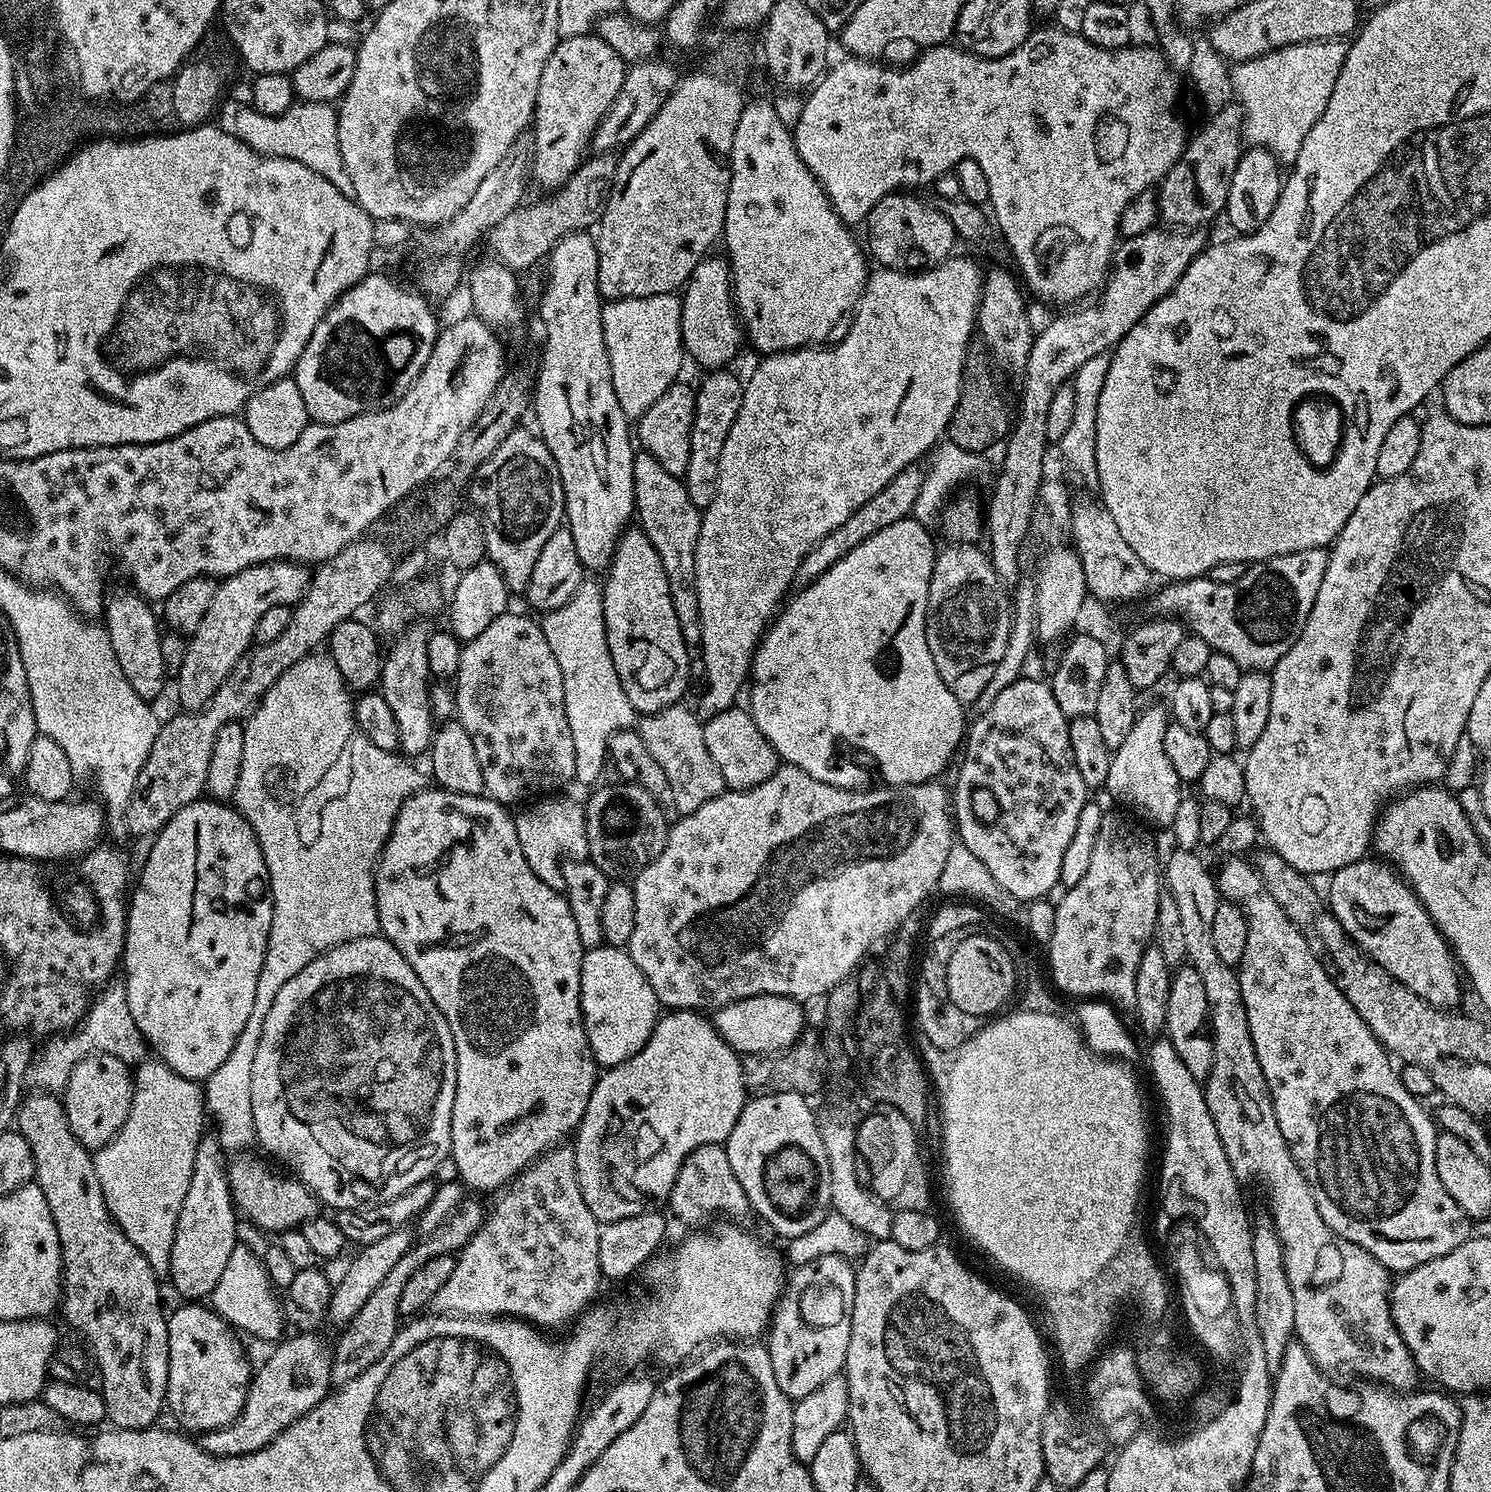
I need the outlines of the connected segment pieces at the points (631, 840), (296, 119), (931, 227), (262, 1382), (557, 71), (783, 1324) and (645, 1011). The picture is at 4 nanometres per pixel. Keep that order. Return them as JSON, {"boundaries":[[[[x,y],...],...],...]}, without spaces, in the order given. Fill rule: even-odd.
{"boundaries":[[[[616,782],[613,788],[599,788],[597,787],[597,792],[586,800],[584,809],[584,821],[588,831],[588,859],[594,866],[598,866],[598,870],[602,870],[602,874],[608,876],[609,881],[628,882],[650,862],[654,862],[658,854],[662,854],[670,824],[669,821],[664,821],[667,820],[666,814],[661,810],[659,802],[650,794],[646,794],[642,786]]],[[[299,101],[281,116],[264,115],[251,106],[241,107],[237,112],[240,113],[236,116],[234,132],[243,144],[248,144],[262,156],[285,156],[302,162],[322,174],[344,196],[354,197],[354,182],[350,182],[350,174],[346,174],[338,146],[337,111],[331,105]]],[[[889,194],[883,196],[870,210],[866,221],[868,228],[867,249],[873,261],[877,260],[884,270],[915,272],[935,268],[953,255],[952,248],[958,243],[955,223],[944,212],[916,196]]],[[[312,1332],[290,1336],[281,1339],[273,1347],[277,1348],[265,1358],[264,1365],[255,1369],[238,1418],[224,1428],[210,1430],[199,1437],[202,1450],[215,1456],[241,1456],[262,1450],[262,1446],[278,1438],[286,1426],[314,1410],[314,1406],[318,1406],[318,1402],[328,1395],[333,1387],[330,1344]]],[[[600,36],[561,39],[542,70],[542,82],[538,82],[530,132],[531,183],[544,190],[555,190],[574,174],[589,155],[592,136],[618,97],[625,73],[624,59],[611,46],[606,46]]],[[[826,1254],[787,1273],[780,1301],[766,1332],[766,1347],[774,1378],[789,1400],[806,1398],[806,1394],[843,1373],[846,1350],[850,1346],[855,1289],[856,1268],[851,1259],[841,1255]]],[[[600,945],[587,949],[582,960],[582,974],[579,975],[579,1000],[582,1006],[583,1024],[586,1030],[588,1049],[597,1065],[612,1067],[633,1057],[646,1044],[660,1017],[660,1003],[650,982],[642,974],[625,949]]]]}

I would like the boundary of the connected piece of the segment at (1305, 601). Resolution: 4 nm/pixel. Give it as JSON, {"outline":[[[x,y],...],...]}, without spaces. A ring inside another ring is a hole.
{"outline":[[[1311,548],[1258,560],[1245,567],[1238,582],[1214,582],[1207,575],[1202,575],[1194,580],[1165,583],[1165,588],[1155,589],[1157,592],[1152,600],[1152,608],[1156,612],[1153,613],[1160,618],[1175,618],[1183,622],[1191,635],[1205,640],[1212,651],[1234,658],[1241,670],[1271,670],[1290,650],[1290,646],[1294,646],[1302,626],[1306,626],[1318,586],[1322,586],[1322,574],[1326,574],[1328,553],[1328,548]]]}

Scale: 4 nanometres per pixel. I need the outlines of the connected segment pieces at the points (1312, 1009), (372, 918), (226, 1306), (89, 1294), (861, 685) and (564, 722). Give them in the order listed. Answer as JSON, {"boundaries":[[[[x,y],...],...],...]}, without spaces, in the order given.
{"boundaries":[[[[1240,854],[1229,855],[1227,859],[1228,861],[1221,866],[1220,872],[1215,873],[1216,886],[1220,889],[1221,897],[1229,904],[1237,904],[1248,918],[1246,948],[1242,950],[1238,975],[1242,990],[1242,1006],[1246,1006],[1246,1022],[1250,1028],[1250,1042],[1254,1042],[1254,1054],[1258,1054],[1258,1066],[1262,1066],[1262,1074],[1266,1078],[1266,1086],[1270,1090],[1274,1118],[1278,1118],[1278,1130],[1282,1130],[1282,1138],[1286,1138],[1286,1146],[1290,1150],[1294,1162],[1298,1162],[1298,1166],[1314,1194],[1318,1214],[1322,1214],[1326,1226],[1330,1226],[1330,1230],[1334,1230],[1334,1234],[1346,1238],[1350,1242],[1362,1246],[1362,1250],[1374,1254],[1374,1258],[1378,1258],[1378,1262],[1382,1262],[1382,1266],[1392,1274],[1409,1272],[1412,1268],[1422,1266],[1434,1258],[1442,1258],[1442,1254],[1450,1254],[1450,1250],[1467,1242],[1471,1233],[1468,1231],[1474,1227],[1474,1224],[1464,1213],[1462,1206],[1458,1206],[1458,1202],[1454,1202],[1454,1198],[1450,1198],[1450,1194],[1446,1194],[1446,1186],[1442,1186],[1442,1182],[1438,1178],[1438,1166],[1436,1165],[1438,1128],[1433,1117],[1429,1113],[1427,1116],[1423,1106],[1420,1105],[1423,1103],[1406,1090],[1404,1083],[1400,1081],[1399,1071],[1395,1067],[1392,1069],[1393,1061],[1384,1045],[1369,1030],[1366,1022],[1362,1022],[1358,1010],[1354,1010],[1354,1006],[1350,1006],[1350,1002],[1344,997],[1342,990],[1338,990],[1338,986],[1328,976],[1322,962],[1318,962],[1318,958],[1314,958],[1310,946],[1306,946],[1306,938],[1300,932],[1299,926],[1290,922],[1290,918],[1286,918],[1286,910],[1282,910],[1282,906],[1278,906],[1278,902],[1274,902],[1270,890],[1266,890],[1266,886],[1262,886],[1262,880],[1253,865],[1248,860],[1244,861],[1245,857]]],[[[309,654],[304,656],[290,670],[286,670],[270,686],[270,690],[260,699],[254,711],[247,717],[243,725],[245,732],[245,746],[243,747],[242,768],[238,774],[237,788],[230,799],[236,811],[243,814],[246,822],[254,830],[258,838],[258,846],[262,850],[262,858],[266,862],[268,871],[268,881],[272,887],[272,921],[270,922],[270,938],[266,946],[266,954],[262,962],[262,974],[258,974],[258,986],[254,990],[254,1010],[250,1010],[250,1018],[246,1021],[246,1026],[242,1026],[242,1034],[238,1034],[238,1042],[234,1042],[234,1047],[230,1049],[230,1054],[226,1054],[226,1062],[214,1070],[208,1079],[203,1081],[202,1091],[204,1093],[204,1106],[207,1115],[216,1123],[220,1147],[225,1151],[234,1154],[244,1154],[249,1151],[251,1144],[257,1143],[256,1131],[254,1130],[254,1106],[250,1102],[250,1077],[254,1070],[254,1054],[258,1054],[258,1038],[262,1038],[262,1022],[266,1022],[266,1013],[270,1006],[274,1006],[274,994],[298,974],[298,970],[303,970],[305,966],[310,966],[314,958],[318,958],[326,950],[338,946],[342,942],[350,942],[354,938],[370,938],[380,932],[380,923],[378,922],[378,906],[376,905],[376,862],[380,859],[380,851],[384,848],[384,843],[390,838],[390,830],[394,826],[394,818],[398,810],[415,792],[420,792],[423,788],[429,787],[430,780],[427,775],[424,776],[415,768],[415,763],[409,762],[403,755],[396,752],[387,752],[378,750],[360,732],[360,727],[356,724],[356,710],[354,707],[354,696],[347,684],[345,684],[338,666],[334,666],[332,657],[327,654]]],[[[237,1242],[214,1286],[210,1307],[231,1324],[237,1333],[245,1337],[253,1336],[256,1340],[276,1342],[285,1335],[284,1312],[280,1309],[280,1300],[276,1296],[279,1296],[277,1289],[273,1288],[272,1280],[266,1274],[263,1259],[254,1250]]],[[[39,1090],[31,1093],[33,1096],[27,1095],[20,1101],[19,1111],[15,1117],[15,1127],[22,1134],[22,1138],[26,1138],[26,1142],[30,1146],[30,1150],[34,1154],[34,1166],[36,1174],[34,1183],[42,1190],[42,1194],[46,1194],[46,1206],[50,1206],[50,1218],[54,1218],[54,1230],[58,1230],[58,1242],[62,1250],[62,1299],[58,1305],[59,1311],[64,1311],[64,1320],[72,1328],[80,1328],[80,1332],[85,1336],[87,1347],[92,1353],[92,1359],[95,1360],[100,1377],[102,1378],[102,1386],[100,1392],[104,1397],[104,1415],[109,1421],[113,1420],[116,1428],[129,1428],[130,1430],[138,1430],[139,1428],[151,1428],[157,1423],[156,1420],[166,1408],[168,1399],[168,1371],[170,1370],[170,1346],[168,1345],[168,1316],[164,1308],[160,1305],[160,1284],[158,1281],[158,1273],[152,1269],[150,1262],[146,1262],[142,1250],[138,1250],[138,1246],[134,1246],[134,1242],[130,1242],[130,1238],[126,1238],[126,1234],[122,1234],[122,1230],[114,1222],[114,1218],[110,1214],[110,1210],[106,1206],[106,1202],[102,1198],[102,1185],[98,1182],[98,1174],[96,1167],[92,1161],[93,1153],[82,1146],[82,1142],[78,1142],[78,1138],[74,1138],[74,1130],[70,1130],[70,1122],[66,1118],[66,1110],[64,1109],[63,1099],[59,1095],[41,1092]]],[[[909,518],[894,522],[894,526],[886,526],[886,530],[878,530],[878,534],[866,538],[862,546],[854,546],[854,550],[850,550],[846,558],[834,562],[834,566],[830,566],[830,570],[826,570],[826,574],[822,574],[812,584],[803,585],[799,589],[800,593],[796,597],[793,595],[779,609],[778,615],[771,621],[770,627],[760,640],[760,645],[756,647],[756,657],[752,660],[750,673],[750,692],[752,688],[750,711],[754,722],[758,730],[762,730],[766,742],[774,746],[783,763],[806,770],[806,774],[818,778],[818,782],[826,782],[839,788],[859,789],[863,785],[860,783],[864,780],[864,768],[873,764],[880,771],[880,776],[884,779],[881,781],[885,785],[927,784],[939,777],[936,775],[951,762],[955,752],[957,755],[965,739],[965,705],[961,704],[958,698],[954,698],[946,682],[942,682],[942,674],[938,674],[938,666],[934,666],[934,654],[930,654],[930,646],[926,642],[930,578],[938,551],[938,544],[932,541],[932,536],[928,532],[931,531],[925,525],[918,523],[914,518]]],[[[515,610],[504,612],[478,638],[461,647],[454,677],[454,712],[466,734],[470,734],[470,742],[474,742],[484,791],[498,803],[523,805],[559,793],[563,784],[571,785],[575,781],[574,737],[570,735],[570,722],[566,718],[562,670],[558,658],[554,658],[554,650],[550,650],[550,642],[546,642],[543,627],[530,617],[519,616]]]]}

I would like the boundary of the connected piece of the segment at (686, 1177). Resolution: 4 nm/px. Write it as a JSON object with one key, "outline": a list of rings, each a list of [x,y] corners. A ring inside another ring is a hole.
{"outline":[[[723,1144],[698,1146],[686,1157],[678,1170],[678,1178],[674,1178],[674,1190],[670,1190],[666,1208],[673,1217],[676,1215],[682,1223],[692,1224],[688,1226],[703,1225],[700,1223],[702,1223],[711,1212],[725,1212],[725,1214],[728,1215],[725,1217],[728,1218],[740,1218],[736,1216],[749,1215],[748,1199],[742,1190],[741,1184],[738,1182],[738,1178],[734,1178],[734,1170],[730,1170],[730,1158],[726,1154]]]}

